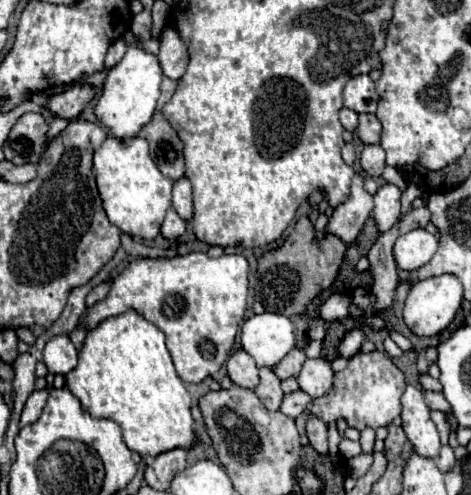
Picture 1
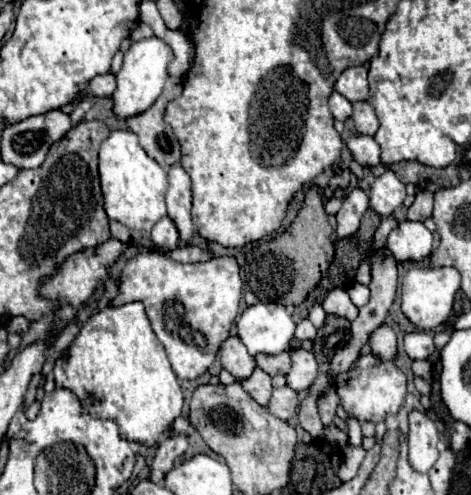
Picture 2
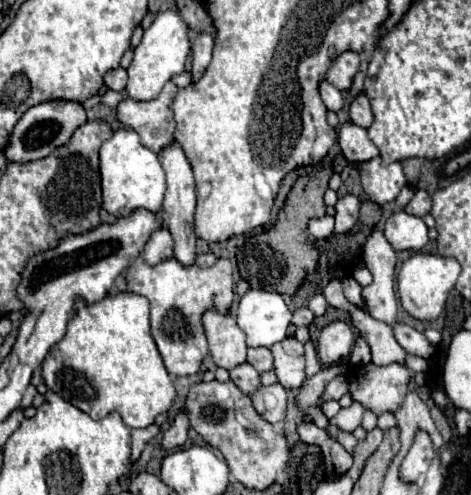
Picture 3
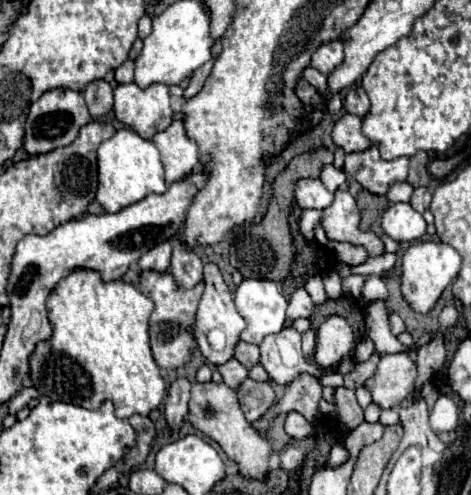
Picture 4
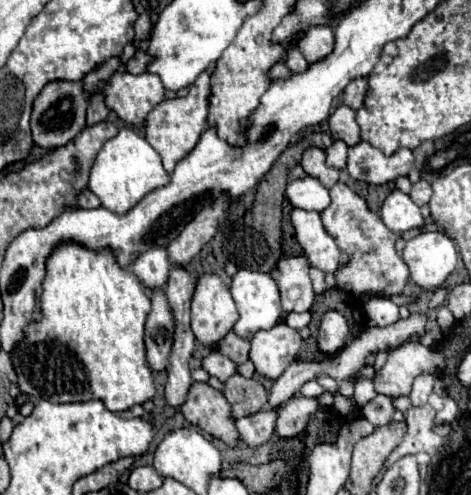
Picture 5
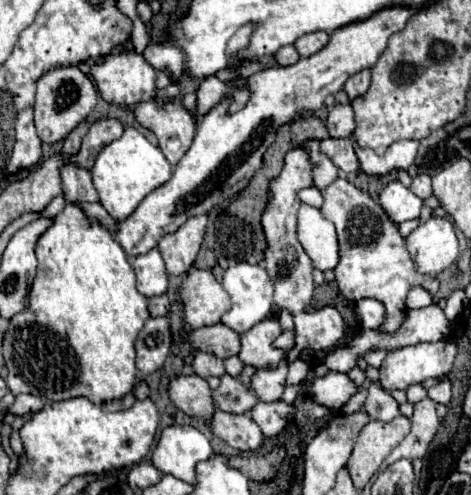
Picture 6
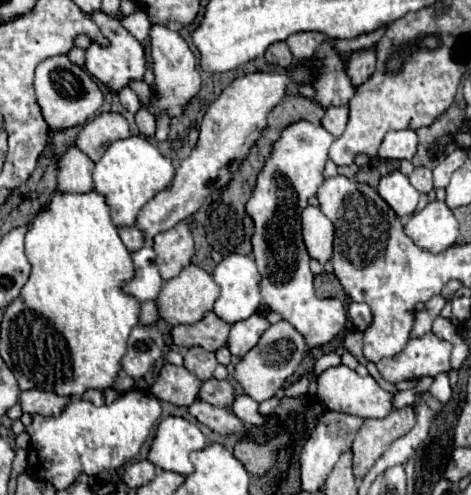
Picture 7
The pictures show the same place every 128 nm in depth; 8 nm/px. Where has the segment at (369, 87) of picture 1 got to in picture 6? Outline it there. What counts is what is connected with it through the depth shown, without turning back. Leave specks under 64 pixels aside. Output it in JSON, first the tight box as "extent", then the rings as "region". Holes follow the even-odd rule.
{"extent":[294,32,330,58],"region":[[[310,32],[310,34],[304,34],[302,38],[298,38],[294,46],[300,52],[300,56],[306,58],[306,56],[320,52],[328,44],[328,40],[330,40],[330,36],[326,32]]]}

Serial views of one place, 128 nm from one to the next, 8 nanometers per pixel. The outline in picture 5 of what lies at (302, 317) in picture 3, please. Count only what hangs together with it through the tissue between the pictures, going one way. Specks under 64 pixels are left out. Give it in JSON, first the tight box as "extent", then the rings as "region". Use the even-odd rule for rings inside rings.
{"extent":[278,256,314,312],"region":[[[304,256],[282,258],[278,262],[280,294],[284,312],[306,312],[313,304],[314,290],[308,278],[308,260]]]}

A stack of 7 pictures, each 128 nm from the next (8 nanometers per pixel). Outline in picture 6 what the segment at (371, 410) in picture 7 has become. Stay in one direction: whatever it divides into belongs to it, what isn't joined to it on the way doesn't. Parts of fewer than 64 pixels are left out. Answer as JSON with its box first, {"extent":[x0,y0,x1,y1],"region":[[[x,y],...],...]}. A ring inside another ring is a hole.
{"extent":[310,372,356,410],"region":[[[330,372],[324,378],[316,378],[310,390],[310,396],[314,402],[320,402],[322,406],[330,410],[340,410],[340,406],[356,392],[356,386],[350,382],[346,374]]]}

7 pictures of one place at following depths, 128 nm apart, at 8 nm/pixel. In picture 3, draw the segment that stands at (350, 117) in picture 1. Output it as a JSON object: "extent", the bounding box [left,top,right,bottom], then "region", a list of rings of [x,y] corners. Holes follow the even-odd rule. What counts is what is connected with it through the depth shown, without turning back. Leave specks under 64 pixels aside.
{"extent":[320,82,344,112],"region":[[[322,82],[320,84],[320,96],[322,96],[322,102],[326,104],[326,108],[330,110],[330,112],[338,112],[338,110],[342,110],[342,106],[344,106],[344,96],[342,96],[342,92],[338,90],[338,88],[334,88],[330,82]]]}

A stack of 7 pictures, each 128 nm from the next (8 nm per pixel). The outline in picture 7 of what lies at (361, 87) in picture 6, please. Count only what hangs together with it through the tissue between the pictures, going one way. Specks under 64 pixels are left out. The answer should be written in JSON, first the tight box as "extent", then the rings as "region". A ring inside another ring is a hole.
{"extent":[346,52,376,86],"region":[[[354,52],[346,66],[352,86],[364,84],[376,70],[376,52]]]}

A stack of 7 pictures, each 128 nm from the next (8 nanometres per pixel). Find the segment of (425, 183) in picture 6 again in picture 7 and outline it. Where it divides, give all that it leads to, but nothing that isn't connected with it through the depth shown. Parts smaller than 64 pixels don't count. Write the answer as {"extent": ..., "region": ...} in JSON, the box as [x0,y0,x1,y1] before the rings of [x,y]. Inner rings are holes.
{"extent":[410,168,432,194],"region":[[[414,168],[414,172],[410,174],[410,184],[418,192],[428,194],[432,190],[432,170],[428,170],[428,168]]]}

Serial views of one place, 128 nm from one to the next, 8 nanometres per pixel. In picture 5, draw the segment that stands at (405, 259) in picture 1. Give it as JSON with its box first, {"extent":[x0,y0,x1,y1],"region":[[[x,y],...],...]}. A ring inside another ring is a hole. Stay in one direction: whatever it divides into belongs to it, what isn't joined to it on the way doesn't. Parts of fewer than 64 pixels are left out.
{"extent":[380,190,424,234],"region":[[[392,190],[392,194],[384,200],[380,208],[380,218],[396,234],[424,226],[420,208],[410,200],[408,194],[402,194],[400,190]]]}

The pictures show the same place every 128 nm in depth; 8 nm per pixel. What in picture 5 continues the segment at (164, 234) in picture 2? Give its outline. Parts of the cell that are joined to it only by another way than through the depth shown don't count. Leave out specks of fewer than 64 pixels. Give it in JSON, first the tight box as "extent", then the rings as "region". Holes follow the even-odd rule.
{"extent":[132,248,170,288],"region":[[[152,248],[140,254],[132,264],[132,272],[140,278],[144,286],[162,288],[170,272],[170,260],[168,260],[166,248]]]}

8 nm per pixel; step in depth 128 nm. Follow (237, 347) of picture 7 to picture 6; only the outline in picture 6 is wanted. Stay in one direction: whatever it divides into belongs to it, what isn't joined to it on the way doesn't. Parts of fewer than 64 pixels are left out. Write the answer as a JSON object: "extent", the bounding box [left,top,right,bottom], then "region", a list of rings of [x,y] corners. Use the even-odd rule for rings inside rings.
{"extent":[238,318,284,370],"region":[[[268,318],[256,326],[252,326],[246,334],[242,334],[242,350],[238,358],[244,364],[250,364],[254,368],[274,370],[284,360],[284,350],[274,346],[276,336],[280,336],[284,328],[276,318]]]}

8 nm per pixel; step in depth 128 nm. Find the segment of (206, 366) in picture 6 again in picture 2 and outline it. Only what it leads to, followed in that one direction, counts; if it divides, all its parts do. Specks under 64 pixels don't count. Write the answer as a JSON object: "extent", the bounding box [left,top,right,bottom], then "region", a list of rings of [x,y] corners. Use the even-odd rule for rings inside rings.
{"extent":[240,368,272,406],"region":[[[256,368],[254,374],[248,380],[240,380],[240,384],[260,406],[268,406],[268,400],[272,398],[272,378],[266,372]]]}

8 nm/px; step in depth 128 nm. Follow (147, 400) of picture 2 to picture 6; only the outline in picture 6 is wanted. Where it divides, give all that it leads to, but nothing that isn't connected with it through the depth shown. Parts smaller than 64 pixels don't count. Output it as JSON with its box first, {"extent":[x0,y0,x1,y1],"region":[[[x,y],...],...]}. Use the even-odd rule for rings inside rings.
{"extent":[2,204,148,404],"region":[[[68,204],[56,218],[54,224],[40,236],[38,244],[36,244],[36,258],[38,258],[38,274],[34,278],[34,284],[30,288],[28,294],[28,308],[20,314],[16,314],[10,322],[8,322],[8,332],[2,344],[2,352],[4,352],[4,360],[6,360],[6,368],[8,368],[8,388],[14,396],[18,394],[36,394],[36,396],[46,396],[48,400],[68,400],[68,398],[76,398],[76,396],[84,396],[90,398],[94,404],[104,404],[104,402],[114,402],[114,400],[122,400],[126,394],[132,394],[138,380],[138,368],[136,368],[136,336],[140,332],[140,328],[144,326],[148,314],[148,298],[140,296],[140,292],[136,290],[136,276],[134,270],[124,254],[124,250],[118,246],[118,242],[114,242],[112,234],[108,228],[100,226],[96,220],[84,216],[84,212],[80,208],[76,208],[74,204]]]}

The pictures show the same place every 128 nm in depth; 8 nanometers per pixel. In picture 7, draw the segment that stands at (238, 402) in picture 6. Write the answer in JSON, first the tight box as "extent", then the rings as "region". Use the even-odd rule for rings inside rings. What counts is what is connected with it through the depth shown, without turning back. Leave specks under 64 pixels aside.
{"extent":[198,380,236,408],"region":[[[206,380],[200,388],[198,398],[216,408],[232,408],[236,392],[228,380]]]}

